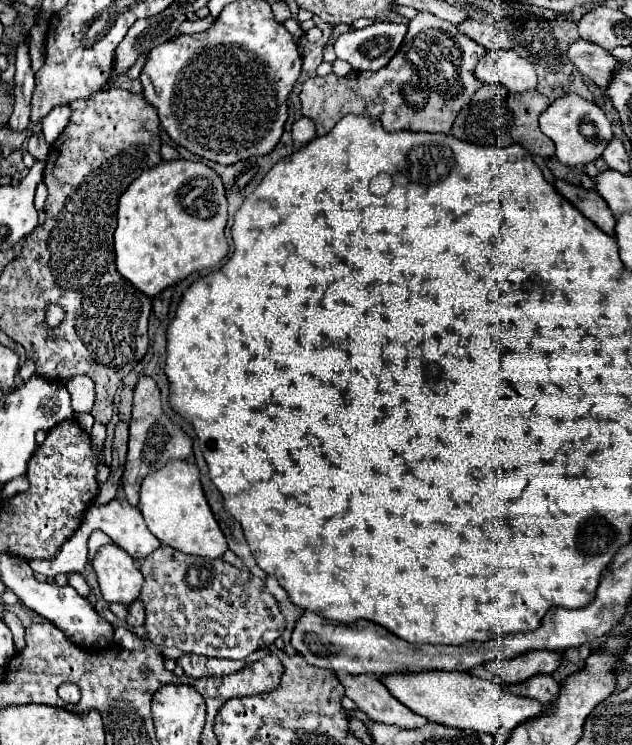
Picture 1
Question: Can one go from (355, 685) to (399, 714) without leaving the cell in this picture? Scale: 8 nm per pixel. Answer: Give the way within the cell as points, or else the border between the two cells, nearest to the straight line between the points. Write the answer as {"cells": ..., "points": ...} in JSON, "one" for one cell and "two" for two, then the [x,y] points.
{"cells":"one","points":[[398,711]]}

